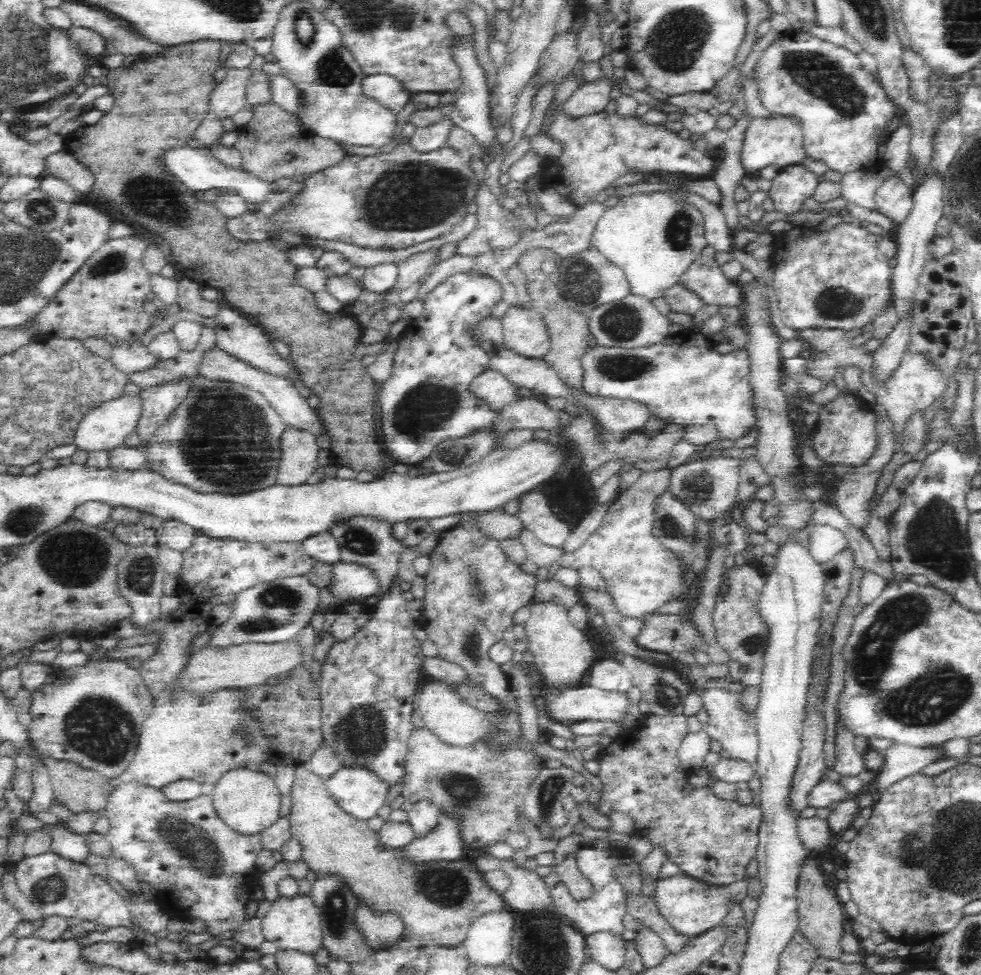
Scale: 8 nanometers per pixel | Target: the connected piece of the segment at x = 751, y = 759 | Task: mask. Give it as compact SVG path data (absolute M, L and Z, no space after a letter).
M712 688L706 692L703 706L709 714L709 722L706 724L708 736L720 742L727 756L742 760L755 768L759 750L757 726L754 720L749 720L741 712L739 694L722 688Z

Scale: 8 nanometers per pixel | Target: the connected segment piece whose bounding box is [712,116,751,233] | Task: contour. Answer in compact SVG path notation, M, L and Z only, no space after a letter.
M751 116L748 119L738 119L735 126L727 130L727 137L721 144L724 155L721 156L720 164L718 164L718 167L714 170L714 176L712 176L723 195L720 208L724 213L730 231L734 233L739 225L738 218L740 217L737 202L734 199L735 191L747 173L741 165L739 152L742 146L743 132L748 128L750 119Z

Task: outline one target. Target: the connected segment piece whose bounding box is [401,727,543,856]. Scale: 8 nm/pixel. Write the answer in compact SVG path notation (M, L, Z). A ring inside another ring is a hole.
M426 727L413 728L410 733L406 753L406 774L403 780L402 796L414 804L421 798L432 799L440 810L453 812L462 817L462 837L464 845L469 846L474 856L484 852L483 848L488 843L504 841L504 835L508 831L517 831L519 828L516 822L516 810L524 812L523 798L527 793L528 785L536 776L537 770L543 765L540 759L527 758L522 748L514 748L508 752L501 750L489 750L483 742L474 742L464 748L444 744L435 734L432 734Z

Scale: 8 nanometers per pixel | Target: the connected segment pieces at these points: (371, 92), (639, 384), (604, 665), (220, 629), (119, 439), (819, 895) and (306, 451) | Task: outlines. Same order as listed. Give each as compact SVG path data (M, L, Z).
M388 74L368 75L363 83L363 93L394 115L404 110L412 95L396 78Z
M693 333L690 340L679 340L677 336L667 336L664 340L658 341L656 344L646 345L638 348L624 348L622 346L601 345L596 342L588 344L586 350L583 352L581 358L582 368L584 369L584 378L582 385L586 394L590 396L600 396L602 398L610 399L616 398L618 400L635 400L645 404L650 411L652 417L664 420L666 424L676 424L682 427L690 425L705 425L708 423L714 424L717 428L717 438L720 440L736 440L746 436L752 428L754 428L754 401L751 395L751 388L749 383L749 358L744 349L732 350L728 354L720 354L714 350L714 344L702 333Z
M614 659L602 660L590 668L590 686L604 691L626 694L633 686L632 676Z
M286 576L261 582L242 590L230 606L230 618L211 628L208 645L242 644L250 641L276 643L292 640L298 632L310 624L319 608L320 588L304 576Z
M122 395L116 400L110 400L90 409L78 423L73 438L78 450L86 452L109 451L123 444L124 439L135 430L136 421L140 416L139 395Z
M814 858L802 860L799 866L797 885L795 886L795 904L797 904L798 924L800 931L815 947L820 957L838 959L841 952L840 935L844 932L844 906L838 896L830 893L821 862Z
M287 426L280 446L282 456L276 484L288 487L308 482L308 478L317 468L316 458L320 447L316 443L316 436L310 431Z

